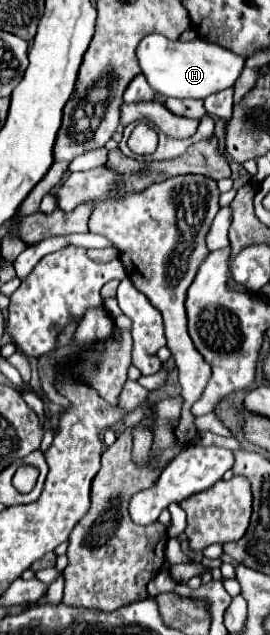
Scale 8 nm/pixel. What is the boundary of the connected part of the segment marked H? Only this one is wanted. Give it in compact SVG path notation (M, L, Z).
M150 34L138 46L138 62L148 84L158 94L170 98L206 98L214 92L234 88L246 58L200 38L192 42L172 42L162 34Z

